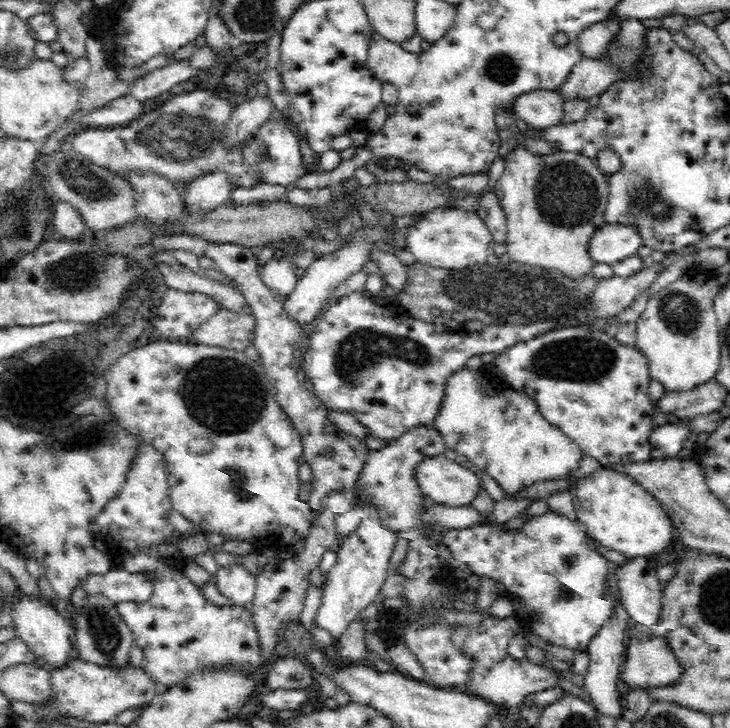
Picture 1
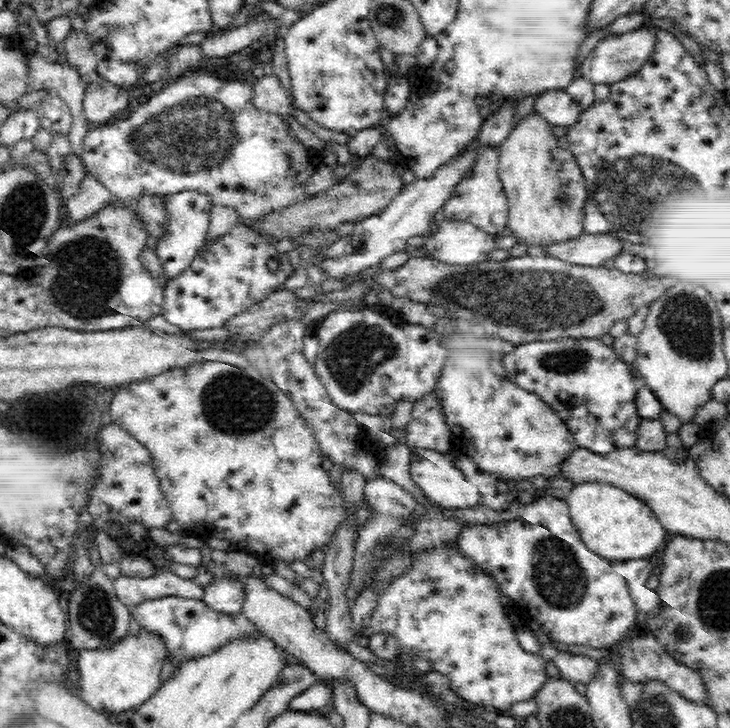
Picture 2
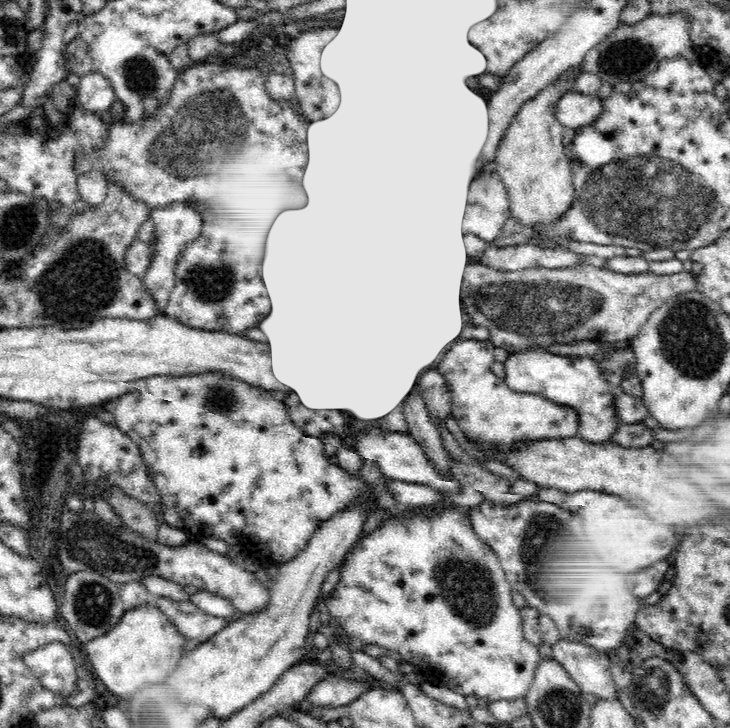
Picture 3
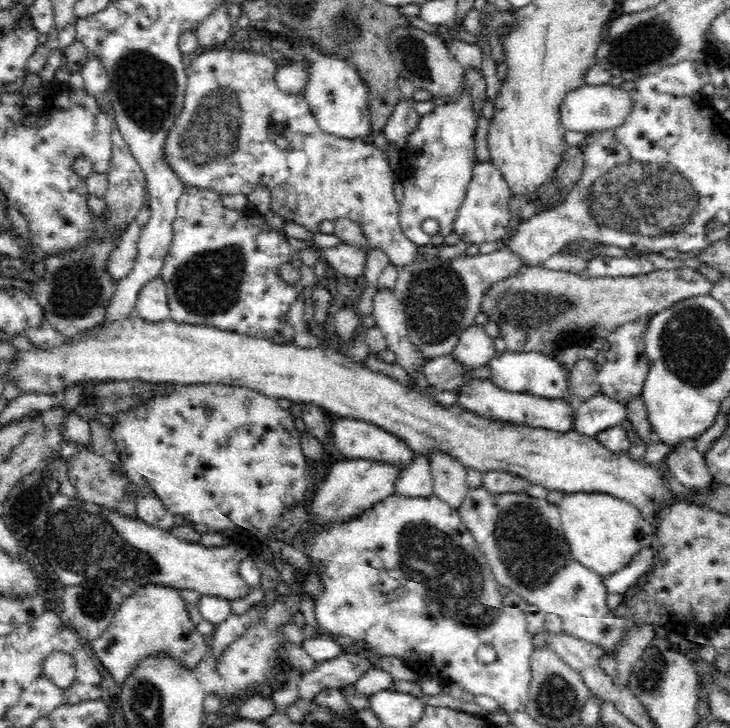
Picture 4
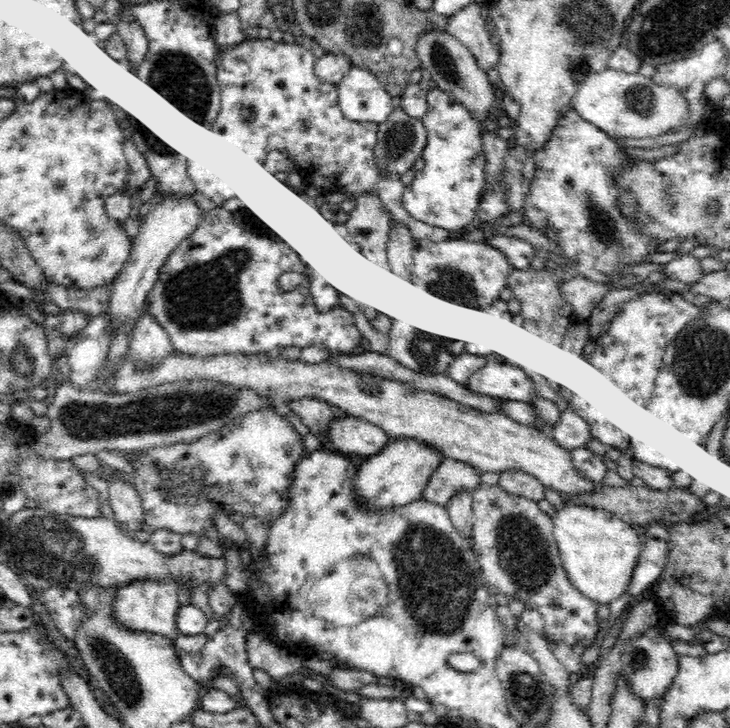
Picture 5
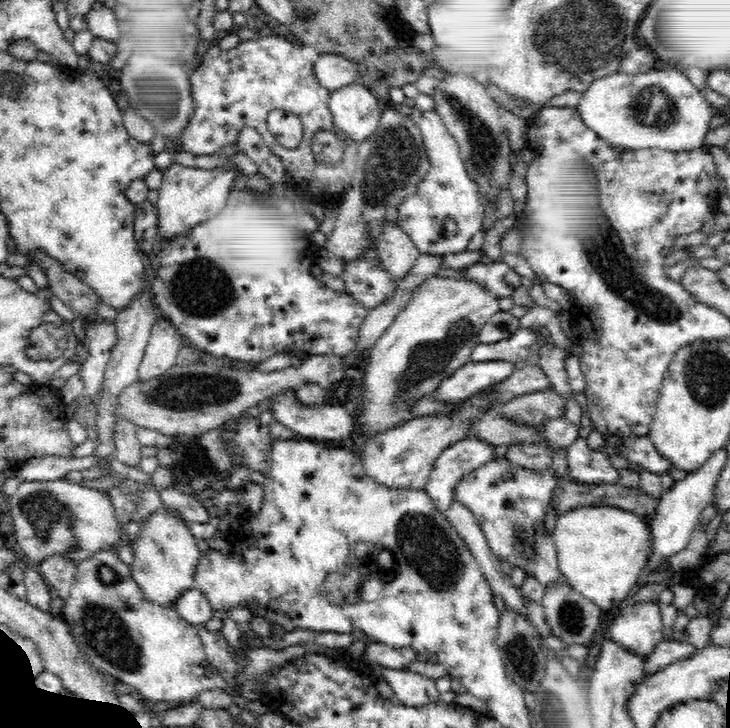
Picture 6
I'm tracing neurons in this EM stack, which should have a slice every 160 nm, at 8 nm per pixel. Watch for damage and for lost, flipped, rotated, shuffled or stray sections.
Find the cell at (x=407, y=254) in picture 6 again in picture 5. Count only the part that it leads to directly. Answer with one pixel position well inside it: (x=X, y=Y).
(x=400, y=248)

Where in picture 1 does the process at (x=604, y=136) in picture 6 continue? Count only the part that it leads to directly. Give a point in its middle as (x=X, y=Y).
(x=543, y=109)

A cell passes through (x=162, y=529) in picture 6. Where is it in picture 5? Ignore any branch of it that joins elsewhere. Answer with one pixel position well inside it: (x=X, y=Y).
(x=146, y=605)

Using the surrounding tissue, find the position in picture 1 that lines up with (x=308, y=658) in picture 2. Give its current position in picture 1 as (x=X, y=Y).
(x=307, y=657)

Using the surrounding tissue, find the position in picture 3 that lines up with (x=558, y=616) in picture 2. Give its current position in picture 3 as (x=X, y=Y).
(x=559, y=614)

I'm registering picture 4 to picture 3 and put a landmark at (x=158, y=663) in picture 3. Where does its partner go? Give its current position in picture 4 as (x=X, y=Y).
(x=159, y=664)

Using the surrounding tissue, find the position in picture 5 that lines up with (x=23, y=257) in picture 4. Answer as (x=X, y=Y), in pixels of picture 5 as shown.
(x=22, y=275)

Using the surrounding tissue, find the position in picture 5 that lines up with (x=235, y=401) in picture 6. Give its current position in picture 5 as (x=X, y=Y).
(x=236, y=410)

